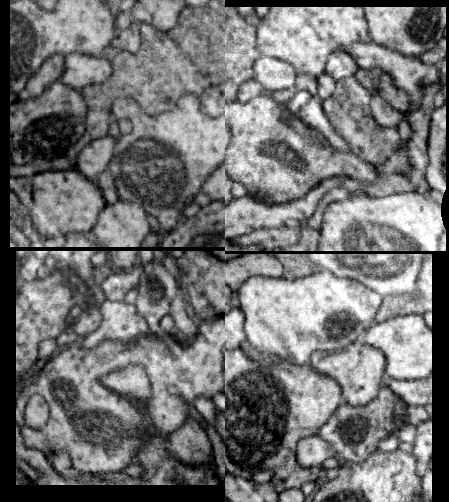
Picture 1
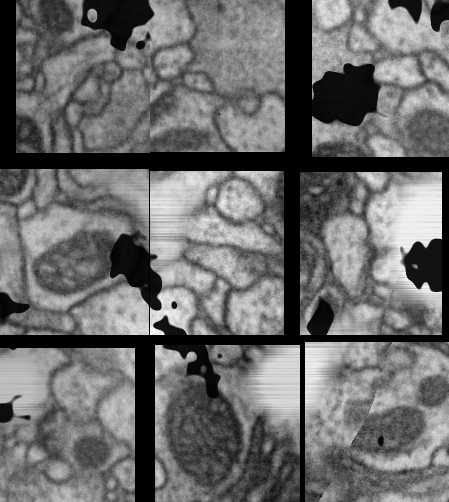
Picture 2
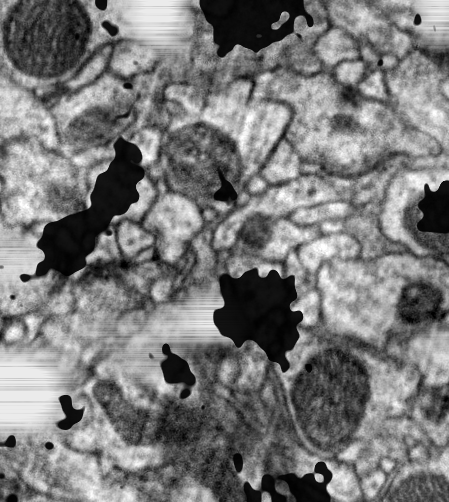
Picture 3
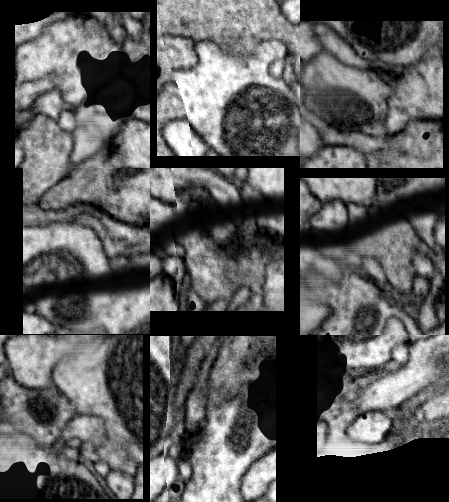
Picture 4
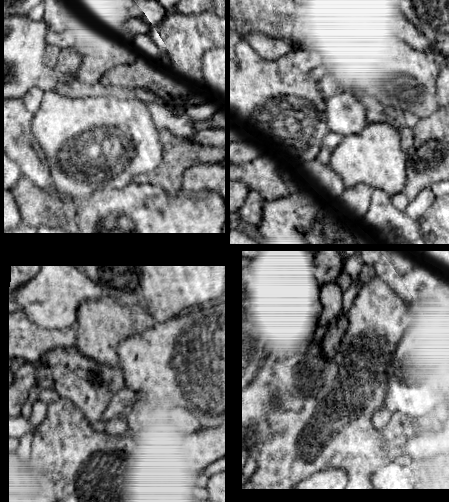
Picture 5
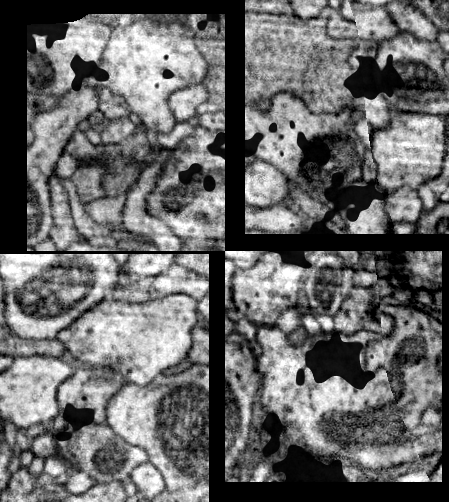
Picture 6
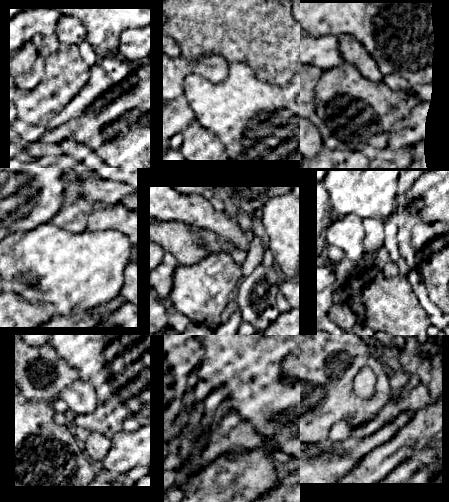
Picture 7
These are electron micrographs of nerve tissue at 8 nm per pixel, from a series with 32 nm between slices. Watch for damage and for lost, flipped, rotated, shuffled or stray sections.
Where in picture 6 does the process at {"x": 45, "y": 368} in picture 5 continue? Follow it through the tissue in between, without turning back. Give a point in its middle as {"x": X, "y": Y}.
{"x": 97, "y": 450}

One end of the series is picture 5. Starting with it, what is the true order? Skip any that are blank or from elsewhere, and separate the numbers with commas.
5, 3, 4, 1, 7, 2, 6

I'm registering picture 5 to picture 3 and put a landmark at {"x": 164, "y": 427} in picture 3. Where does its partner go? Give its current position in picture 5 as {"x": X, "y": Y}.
{"x": 384, "y": 368}

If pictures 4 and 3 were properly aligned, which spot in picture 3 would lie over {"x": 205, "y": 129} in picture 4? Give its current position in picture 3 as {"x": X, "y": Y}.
{"x": 256, "y": 157}

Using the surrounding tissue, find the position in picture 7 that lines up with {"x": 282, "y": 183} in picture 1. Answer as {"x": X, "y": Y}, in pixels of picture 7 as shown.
{"x": 128, "y": 152}

